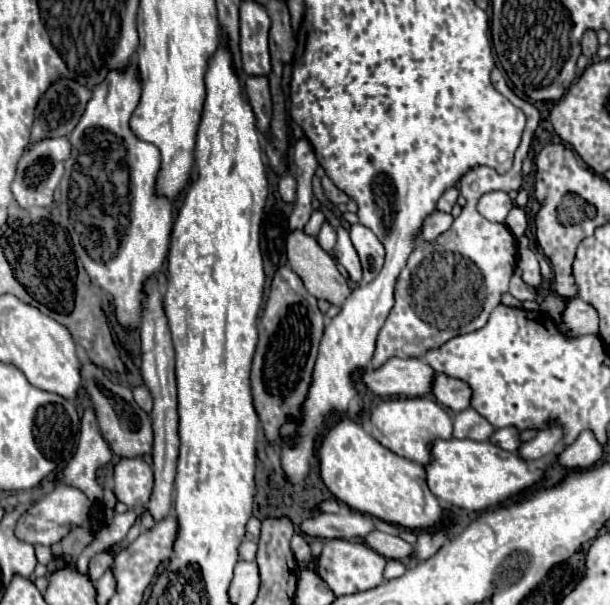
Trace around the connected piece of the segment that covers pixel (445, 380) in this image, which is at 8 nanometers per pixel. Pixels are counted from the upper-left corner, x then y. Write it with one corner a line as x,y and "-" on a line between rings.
438,373
436,381
434,381
434,397
444,407
452,409
454,413
460,413
462,409
470,407
472,389
468,383
460,381
460,379
450,379
450,377

